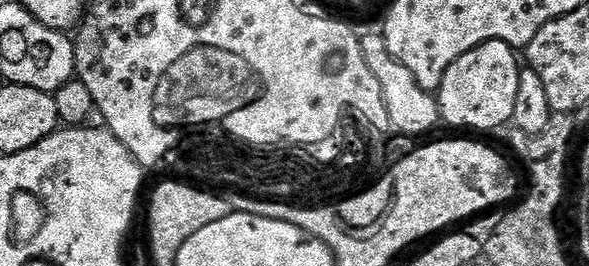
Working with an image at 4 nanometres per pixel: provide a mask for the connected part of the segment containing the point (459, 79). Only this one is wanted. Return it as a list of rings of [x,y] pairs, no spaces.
[[[495,39],[486,41],[470,53],[458,57],[450,69],[440,79],[440,90],[438,92],[438,102],[440,104],[440,117],[446,124],[452,127],[465,127],[465,132],[476,133],[472,131],[492,131],[495,127],[500,127],[503,123],[506,125],[512,123],[514,117],[514,100],[518,93],[518,77],[522,70],[522,63],[516,60],[517,52],[509,45]]]

